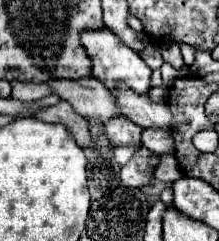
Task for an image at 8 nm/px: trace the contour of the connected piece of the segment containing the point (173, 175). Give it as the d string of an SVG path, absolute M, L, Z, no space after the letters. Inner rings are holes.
M159 155L159 165L157 165L157 169L155 169L155 179L173 183L173 181L177 181L181 175L183 175L183 173L181 173L181 169L179 169L179 165L177 165L177 161L175 161L173 155Z

